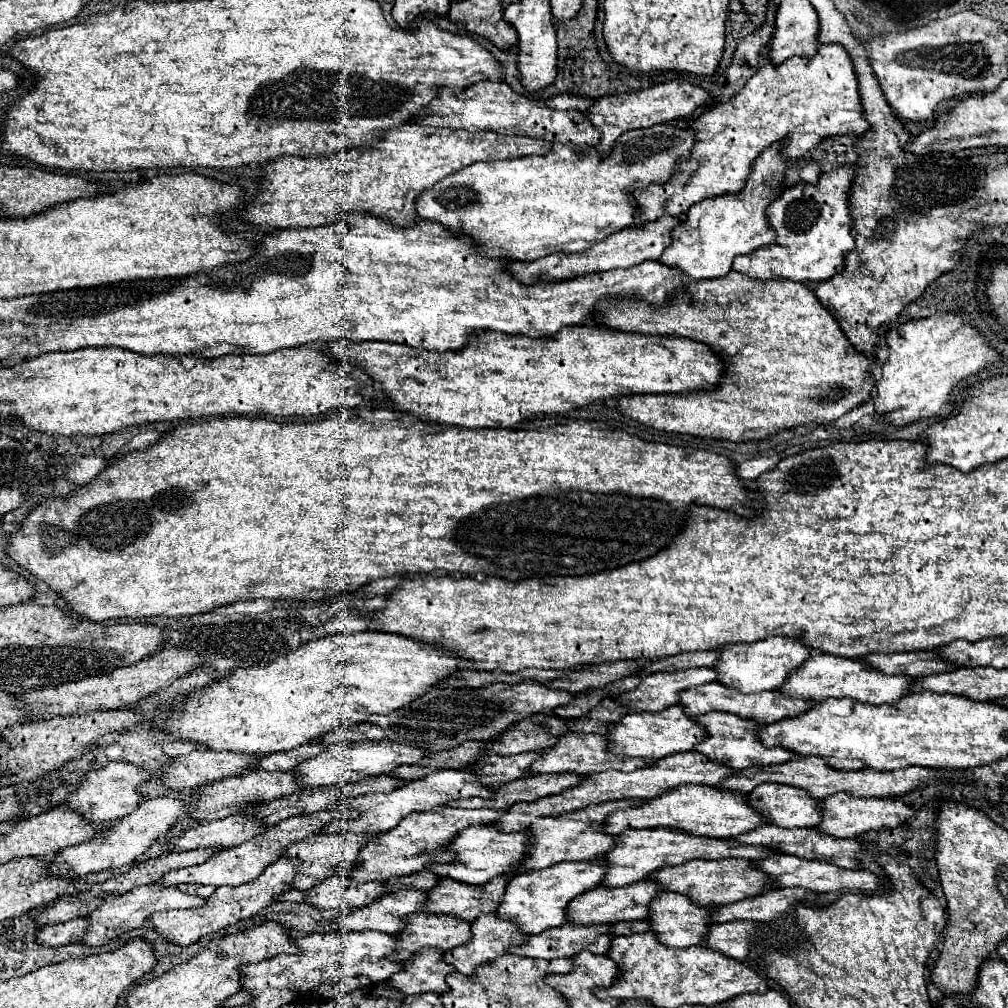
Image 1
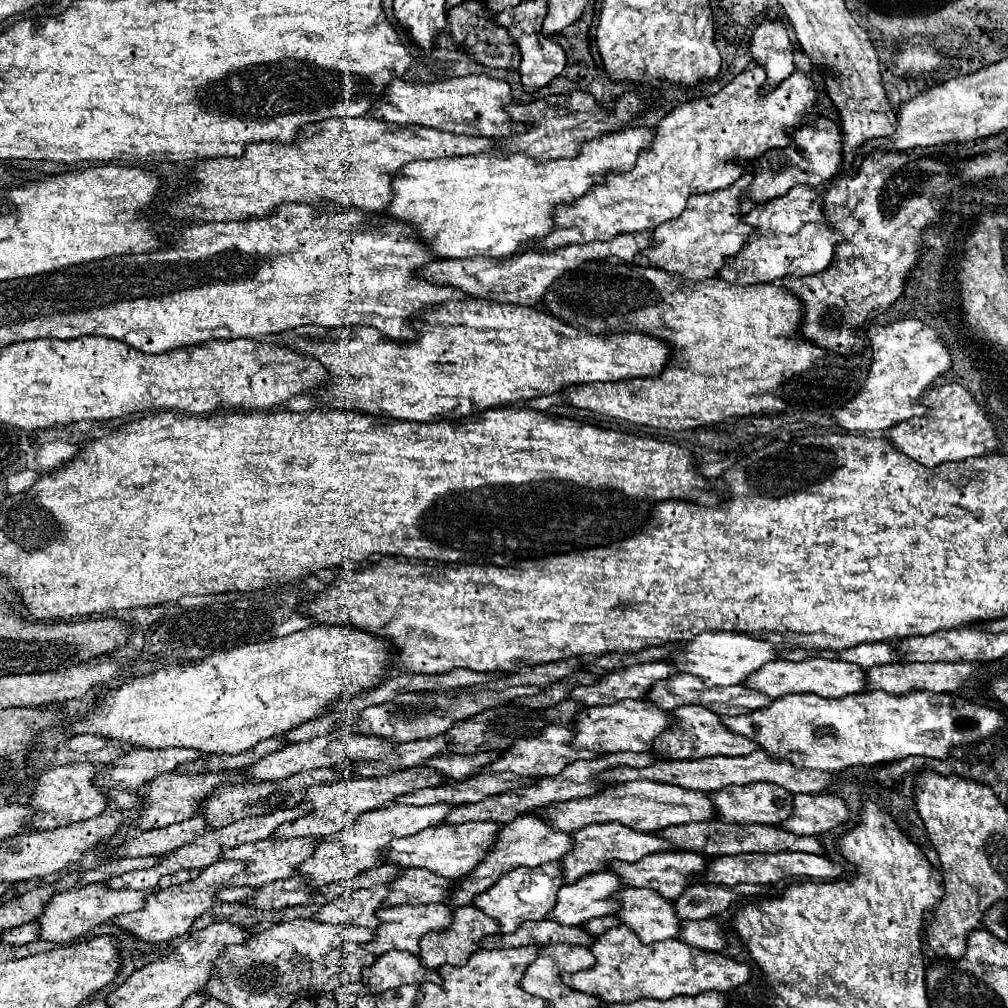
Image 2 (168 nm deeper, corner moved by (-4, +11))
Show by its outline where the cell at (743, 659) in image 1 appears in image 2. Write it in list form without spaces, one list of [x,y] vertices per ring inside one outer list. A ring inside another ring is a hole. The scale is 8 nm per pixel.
[[[703,632],[695,636],[691,642],[683,646],[683,650],[675,652],[669,662],[673,662],[681,672],[699,676],[705,686],[733,686],[745,684],[747,676],[757,672],[769,660],[779,660],[779,648],[769,640],[755,638],[751,634],[739,632]]]

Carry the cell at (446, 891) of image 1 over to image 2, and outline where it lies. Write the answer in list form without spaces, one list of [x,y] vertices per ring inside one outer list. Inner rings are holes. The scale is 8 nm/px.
[[[407,868],[401,878],[391,882],[391,892],[383,906],[395,904],[451,906],[457,884],[459,880],[445,880],[443,876],[435,876],[435,872],[427,872],[427,868]]]

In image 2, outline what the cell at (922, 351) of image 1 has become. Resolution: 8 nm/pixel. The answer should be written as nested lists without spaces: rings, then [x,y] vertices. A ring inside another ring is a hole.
[[[905,318],[887,326],[869,326],[873,362],[865,386],[839,410],[835,410],[833,420],[851,430],[885,430],[911,416],[925,416],[927,408],[921,404],[921,392],[943,372],[953,366],[951,352],[937,328],[923,324],[917,318]]]

